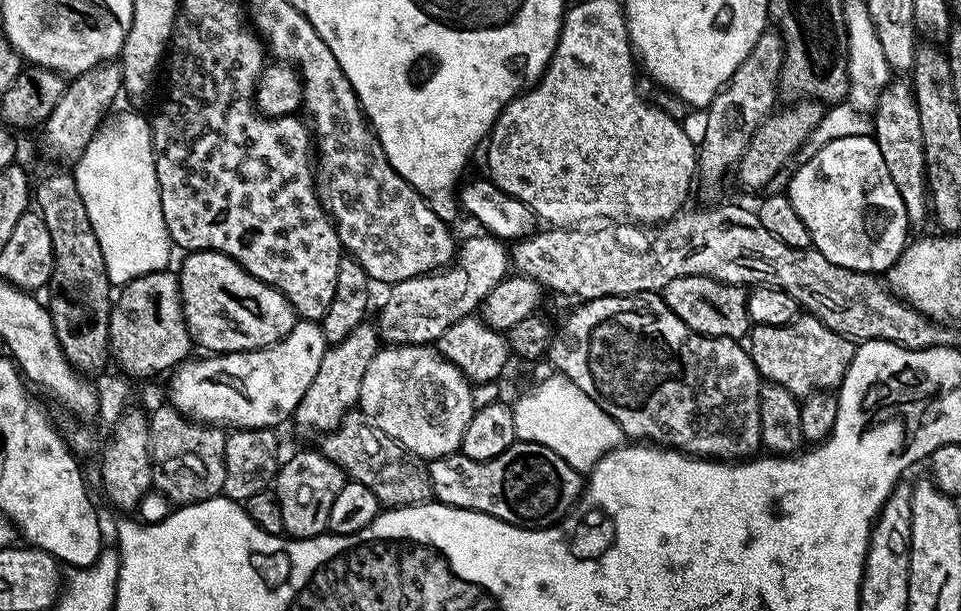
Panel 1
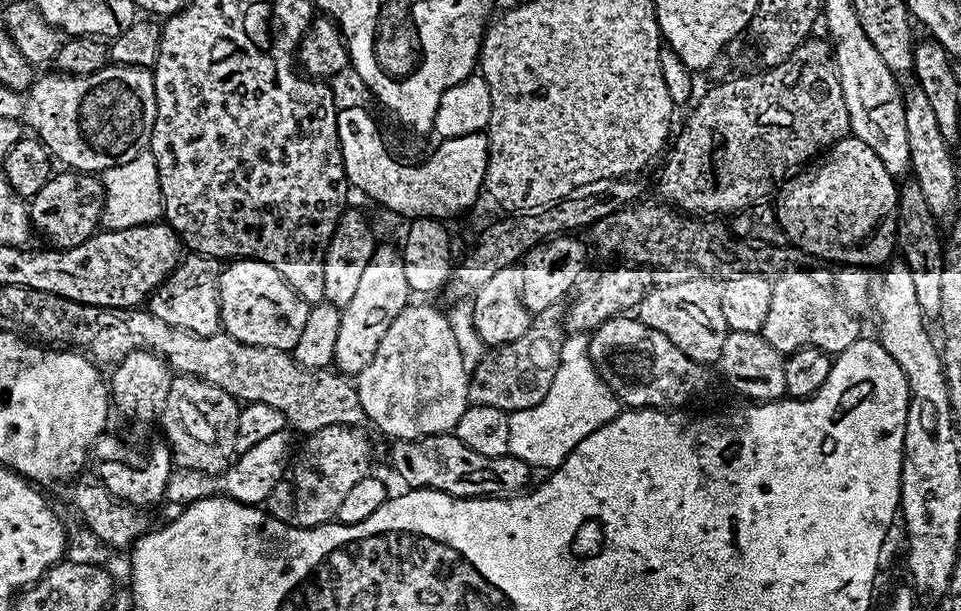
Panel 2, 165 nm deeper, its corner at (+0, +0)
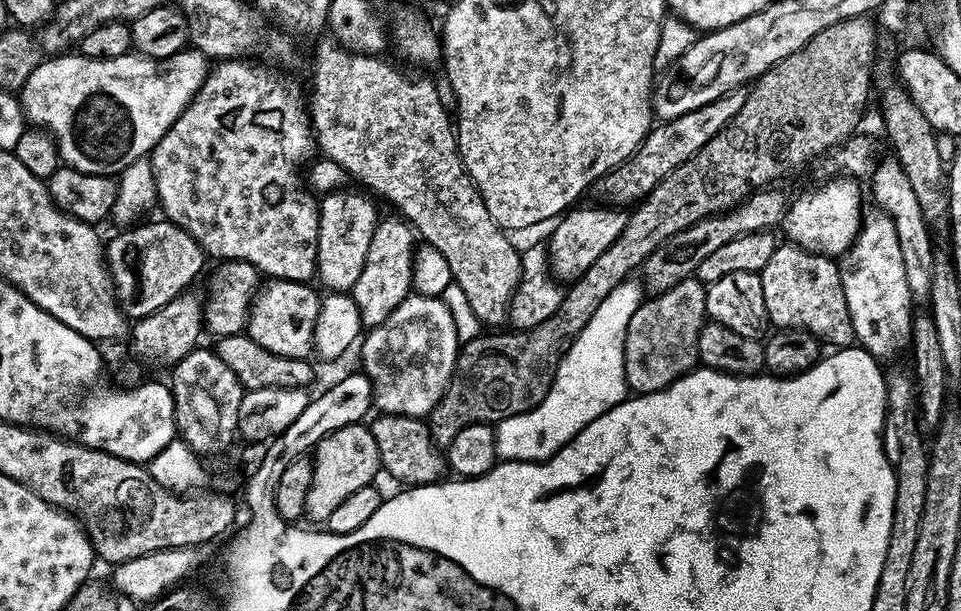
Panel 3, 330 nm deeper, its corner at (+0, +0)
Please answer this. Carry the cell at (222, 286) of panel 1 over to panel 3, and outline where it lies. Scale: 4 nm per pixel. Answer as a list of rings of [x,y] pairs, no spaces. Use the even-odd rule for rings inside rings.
[[[272,278],[267,283],[265,288],[263,285],[252,297],[246,325],[247,335],[258,342],[258,346],[274,354],[308,360],[314,352],[312,339],[314,326],[318,322],[321,297],[316,296],[315,290],[311,288],[313,285],[308,282]]]

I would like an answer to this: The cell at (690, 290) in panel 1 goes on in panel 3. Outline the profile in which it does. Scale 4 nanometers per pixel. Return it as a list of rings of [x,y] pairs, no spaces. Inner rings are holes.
[[[689,278],[678,282],[678,286],[666,290],[666,294],[645,299],[636,307],[630,318],[630,326],[626,326],[624,339],[624,383],[633,393],[663,392],[674,381],[681,376],[687,376],[697,367],[700,359],[698,338],[704,329],[708,314],[707,297],[705,285],[699,279]]]

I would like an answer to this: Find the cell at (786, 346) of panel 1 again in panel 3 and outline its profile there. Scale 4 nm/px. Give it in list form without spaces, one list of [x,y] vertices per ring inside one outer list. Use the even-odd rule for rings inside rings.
[[[791,242],[781,243],[770,254],[770,262],[758,273],[762,282],[762,298],[766,298],[768,323],[776,330],[808,332],[825,345],[847,348],[856,339],[846,306],[840,269],[835,259],[797,248]]]

